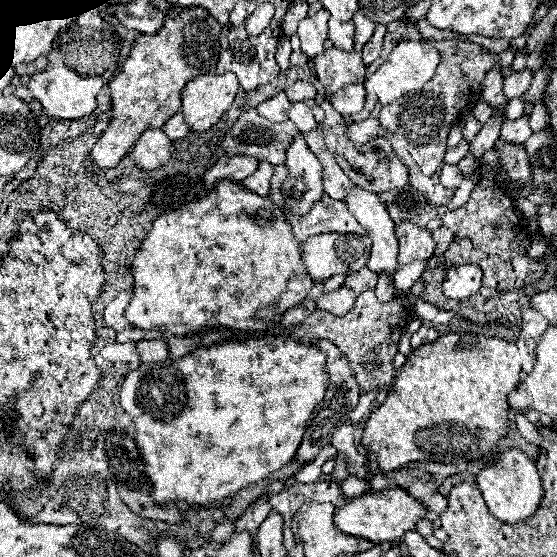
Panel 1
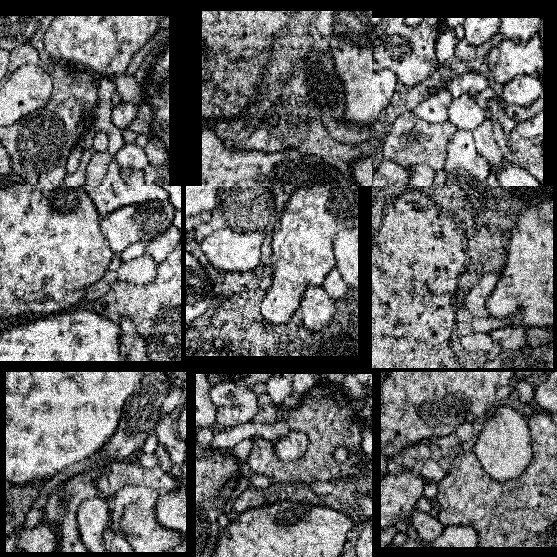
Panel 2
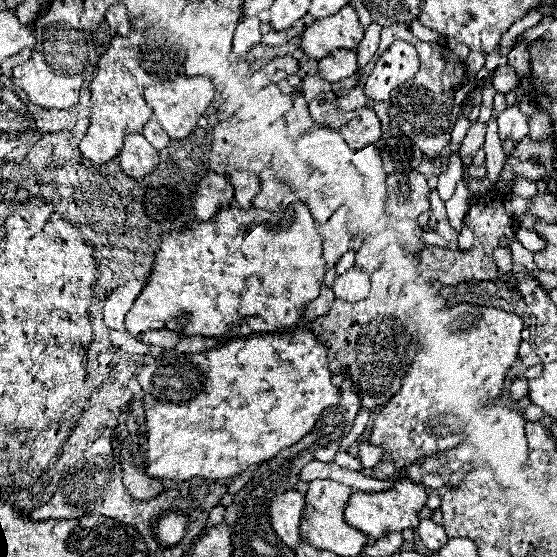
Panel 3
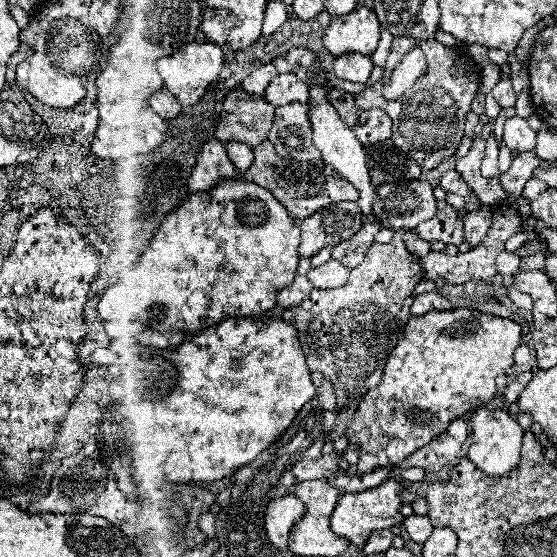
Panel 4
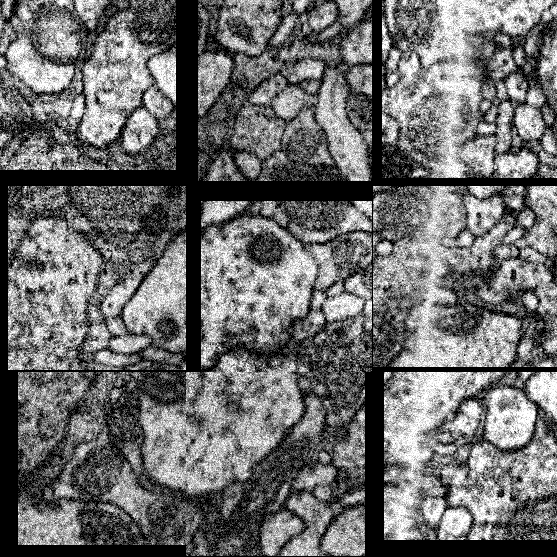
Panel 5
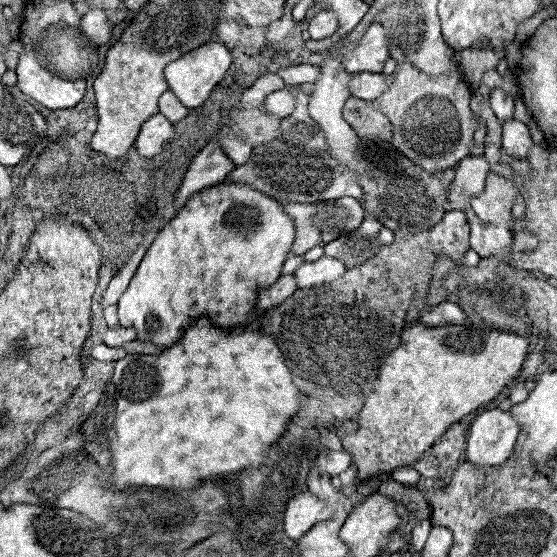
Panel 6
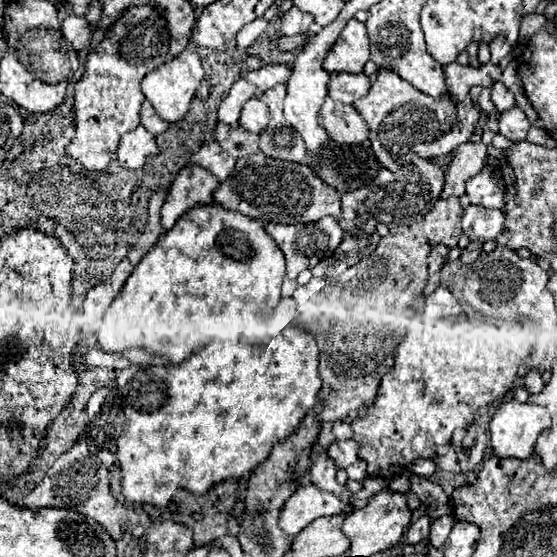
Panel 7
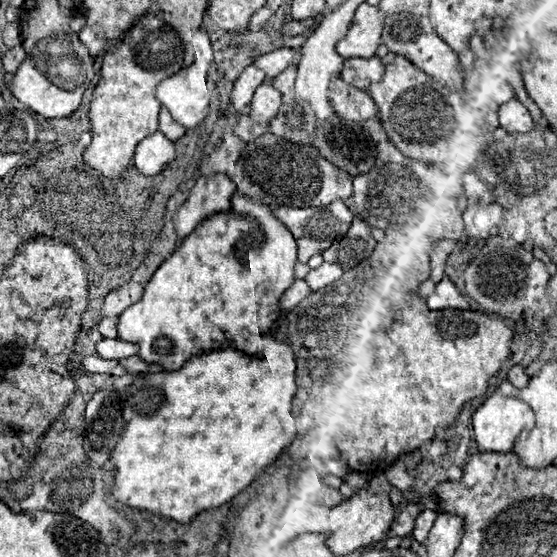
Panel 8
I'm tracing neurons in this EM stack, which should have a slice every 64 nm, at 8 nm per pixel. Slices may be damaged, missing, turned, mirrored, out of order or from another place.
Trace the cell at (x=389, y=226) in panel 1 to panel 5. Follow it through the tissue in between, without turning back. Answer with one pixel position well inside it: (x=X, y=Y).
(x=351, y=155)

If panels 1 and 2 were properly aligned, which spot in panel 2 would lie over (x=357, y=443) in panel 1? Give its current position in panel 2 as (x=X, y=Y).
(x=177, y=426)

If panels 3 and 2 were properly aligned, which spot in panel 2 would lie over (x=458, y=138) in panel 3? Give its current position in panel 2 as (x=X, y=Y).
(x=75, y=172)

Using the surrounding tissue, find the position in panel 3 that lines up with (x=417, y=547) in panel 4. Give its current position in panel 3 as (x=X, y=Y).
(x=432, y=553)

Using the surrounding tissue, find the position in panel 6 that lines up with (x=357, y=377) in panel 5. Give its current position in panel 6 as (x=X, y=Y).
(x=362, y=369)

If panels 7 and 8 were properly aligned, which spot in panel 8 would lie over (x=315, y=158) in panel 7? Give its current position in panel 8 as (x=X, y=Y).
(x=326, y=142)

